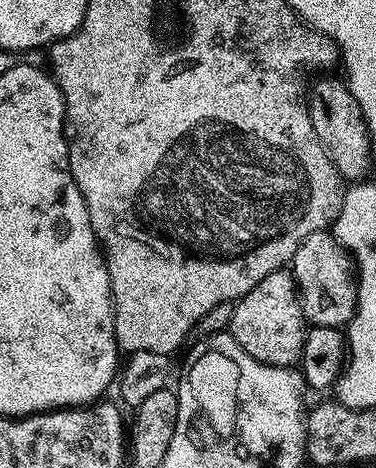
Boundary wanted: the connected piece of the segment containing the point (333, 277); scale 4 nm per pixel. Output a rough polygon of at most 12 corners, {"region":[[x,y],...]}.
{"region":[[333,232],[308,235],[292,262],[310,325],[349,326],[356,262]]}

